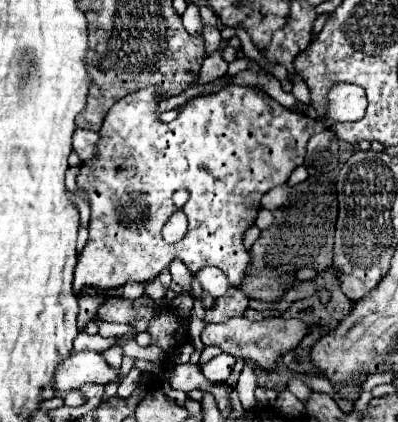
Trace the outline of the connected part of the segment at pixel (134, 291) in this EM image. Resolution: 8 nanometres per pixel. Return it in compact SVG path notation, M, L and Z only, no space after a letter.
M131 282L131 284L123 284L119 288L115 288L115 292L119 292L123 298L127 298L129 302L137 300L143 296L143 284L137 284L137 282Z

